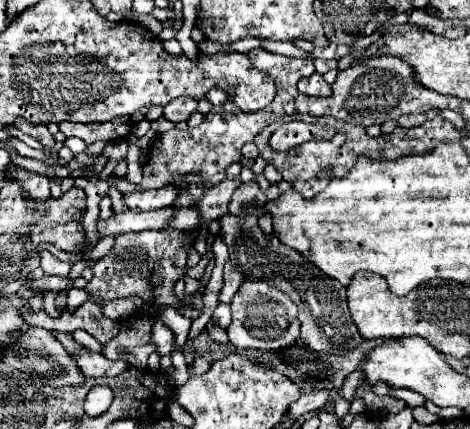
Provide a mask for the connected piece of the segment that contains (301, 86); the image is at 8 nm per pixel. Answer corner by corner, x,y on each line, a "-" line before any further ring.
312,73
310,77
304,77
298,81
298,91
312,97
330,97
330,85
324,81
320,73

